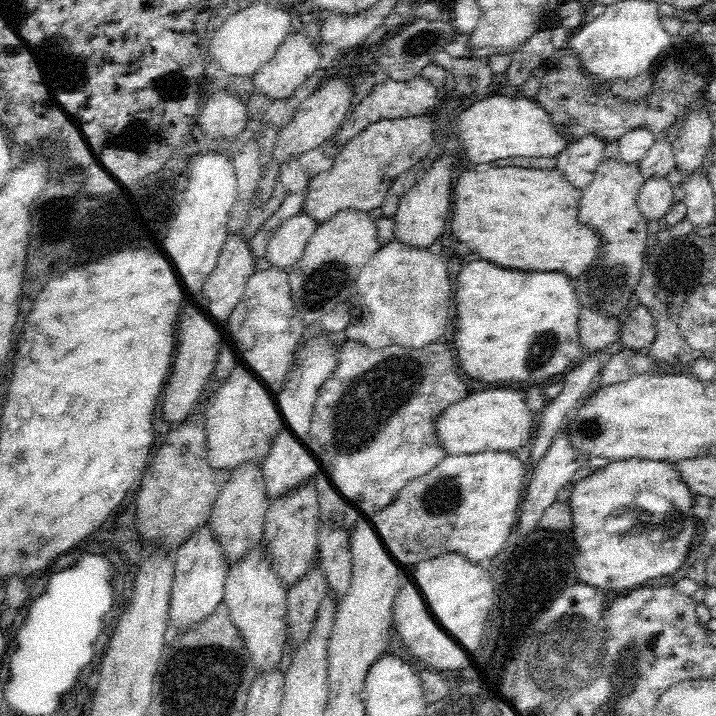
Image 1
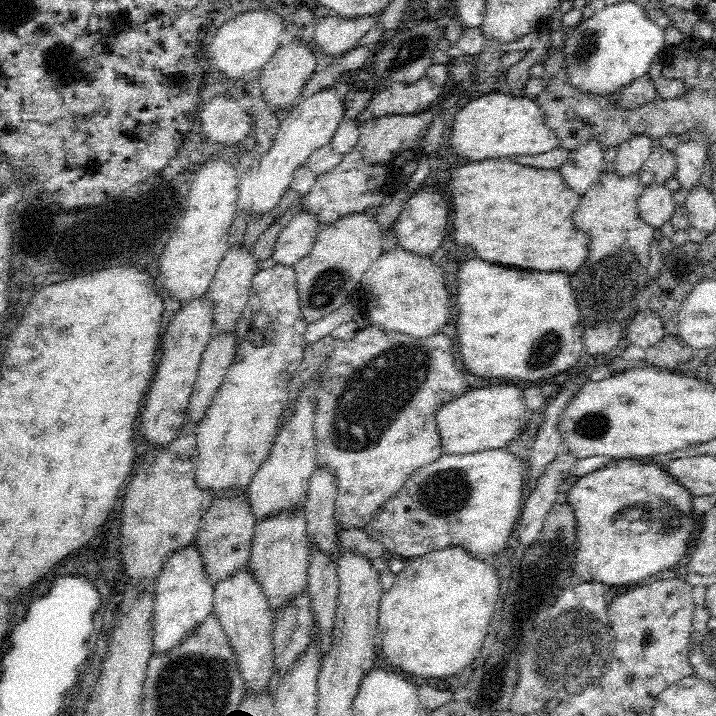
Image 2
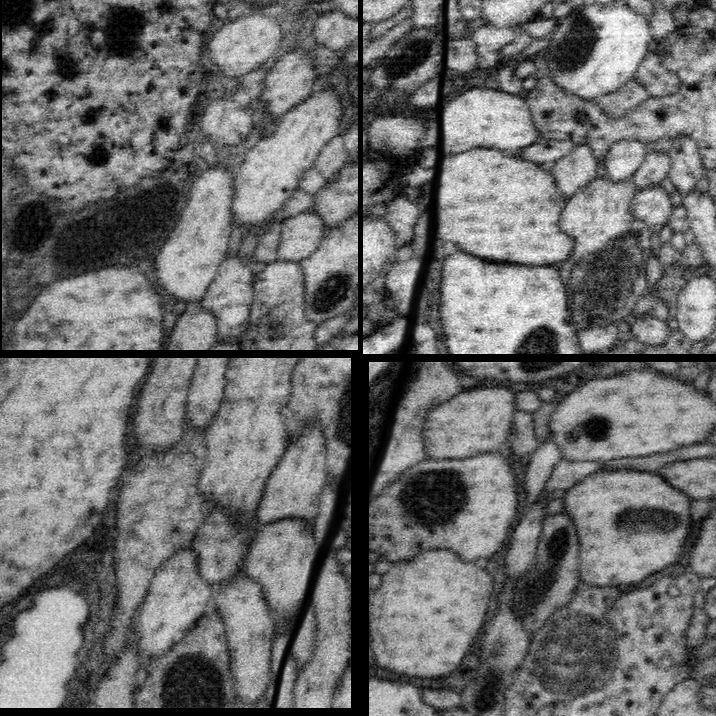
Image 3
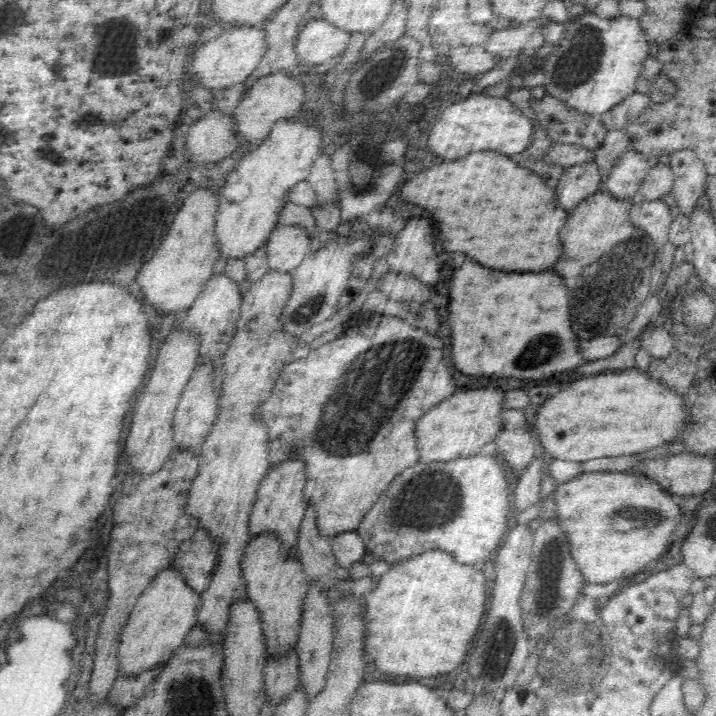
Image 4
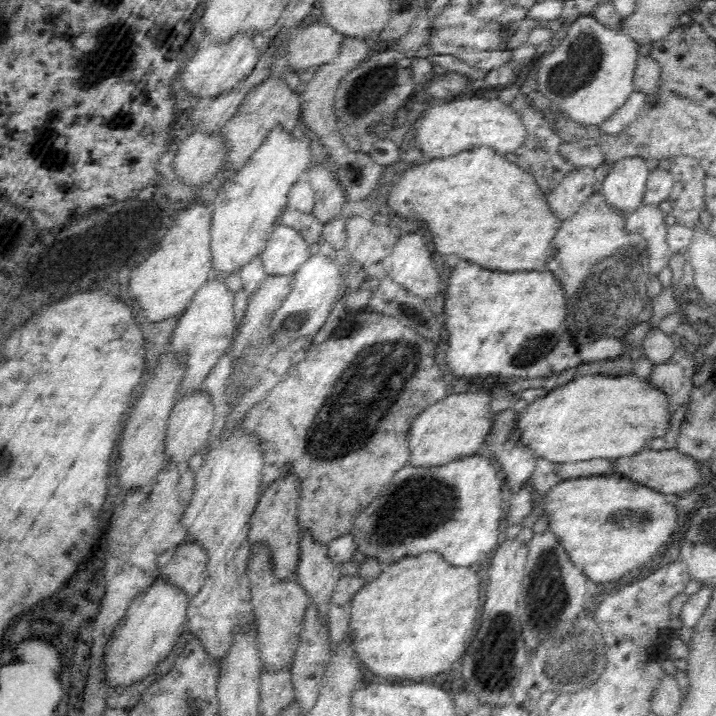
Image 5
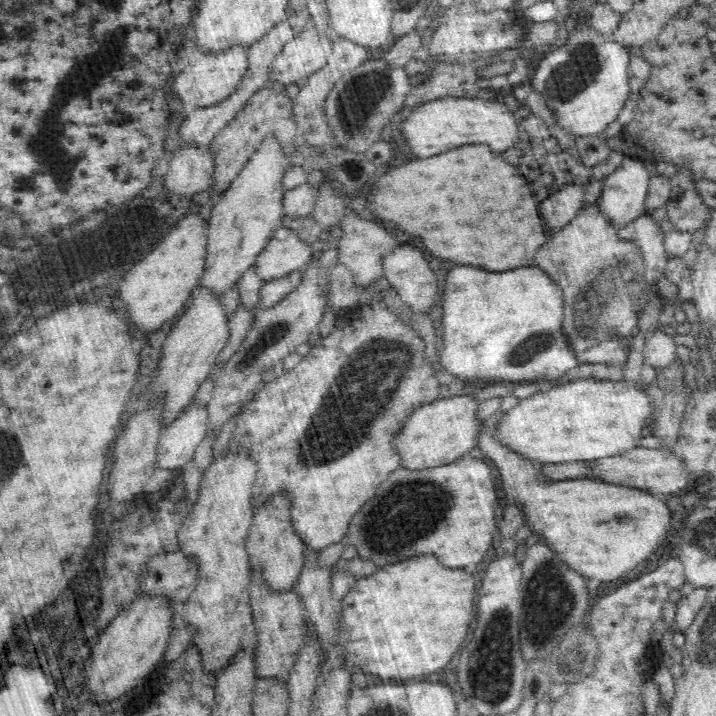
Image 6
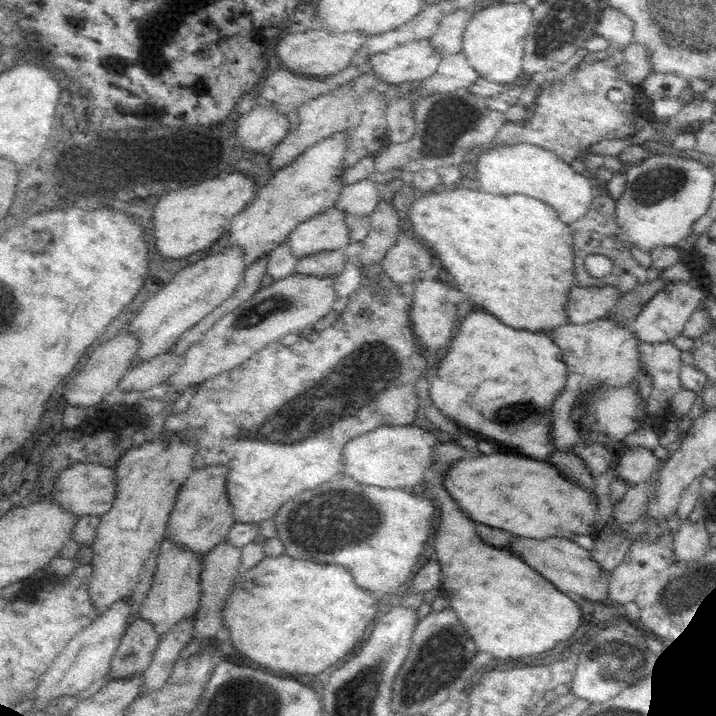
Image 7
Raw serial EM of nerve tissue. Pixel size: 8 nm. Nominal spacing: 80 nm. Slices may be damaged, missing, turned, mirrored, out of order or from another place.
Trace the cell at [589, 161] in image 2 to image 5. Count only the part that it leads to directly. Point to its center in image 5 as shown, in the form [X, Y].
[576, 187]

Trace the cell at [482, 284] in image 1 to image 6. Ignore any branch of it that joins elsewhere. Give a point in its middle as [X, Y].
[496, 325]

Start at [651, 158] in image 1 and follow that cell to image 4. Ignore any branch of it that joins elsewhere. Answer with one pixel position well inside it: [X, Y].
[659, 181]

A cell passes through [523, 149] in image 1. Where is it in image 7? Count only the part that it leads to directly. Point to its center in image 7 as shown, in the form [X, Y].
[538, 173]

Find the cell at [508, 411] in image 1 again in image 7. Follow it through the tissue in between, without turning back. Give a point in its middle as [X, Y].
[395, 458]

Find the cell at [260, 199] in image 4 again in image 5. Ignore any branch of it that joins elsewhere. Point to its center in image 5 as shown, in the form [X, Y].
[248, 208]

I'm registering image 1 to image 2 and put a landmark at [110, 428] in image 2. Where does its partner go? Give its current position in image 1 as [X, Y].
[120, 421]

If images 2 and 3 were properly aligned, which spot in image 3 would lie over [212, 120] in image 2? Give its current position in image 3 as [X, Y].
[219, 113]

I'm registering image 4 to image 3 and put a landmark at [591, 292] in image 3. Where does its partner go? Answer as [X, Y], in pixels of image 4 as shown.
[595, 298]

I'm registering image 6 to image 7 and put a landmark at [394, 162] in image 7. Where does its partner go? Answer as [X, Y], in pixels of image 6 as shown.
[316, 163]

